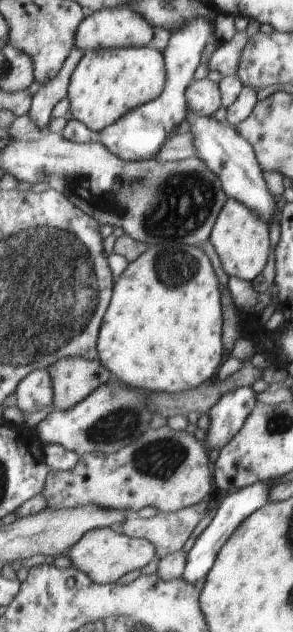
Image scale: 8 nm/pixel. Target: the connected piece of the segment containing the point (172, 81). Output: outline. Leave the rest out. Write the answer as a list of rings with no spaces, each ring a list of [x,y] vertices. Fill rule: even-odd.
[[[194,18],[188,20],[184,28],[170,32],[171,37],[163,51],[166,69],[165,87],[158,98],[137,106],[101,131],[90,130],[83,122],[71,119],[62,130],[62,136],[74,144],[100,142],[112,154],[127,161],[142,161],[157,157],[164,144],[176,134],[180,122],[186,118],[186,88],[192,82],[194,73],[202,62],[204,46],[214,37],[214,25],[215,20]]]

